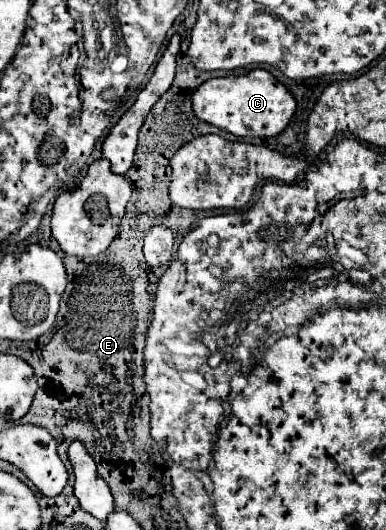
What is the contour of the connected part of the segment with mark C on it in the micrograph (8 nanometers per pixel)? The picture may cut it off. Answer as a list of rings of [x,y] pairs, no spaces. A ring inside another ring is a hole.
[[[256,68],[242,76],[224,76],[204,82],[192,94],[194,114],[234,136],[278,136],[296,112],[296,100],[290,90],[278,82],[268,70]]]

